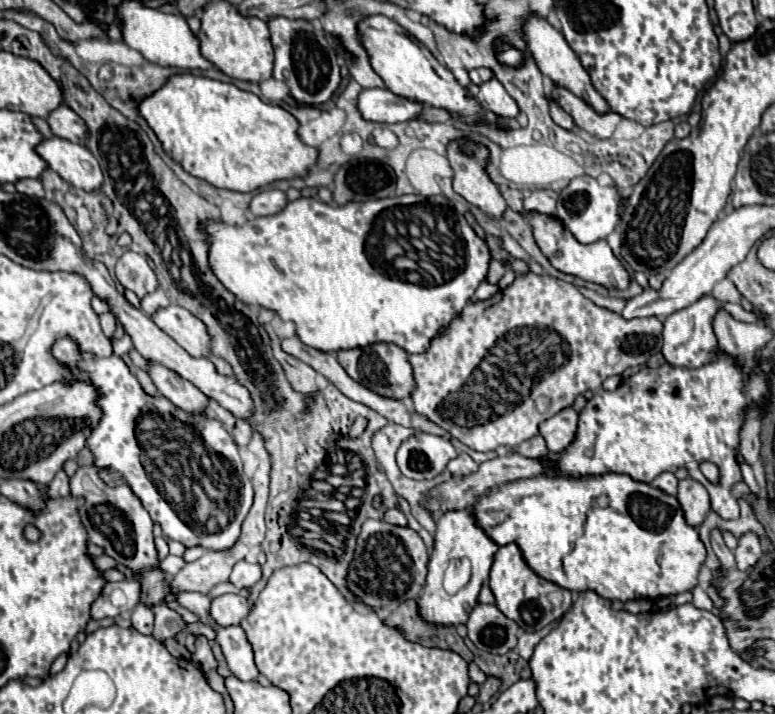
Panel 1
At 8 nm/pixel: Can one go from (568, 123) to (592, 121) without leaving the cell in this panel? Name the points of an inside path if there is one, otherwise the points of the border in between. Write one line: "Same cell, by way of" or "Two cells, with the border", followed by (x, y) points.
Two cells, with the border (550, 100), (553, 100), (564, 112), (570, 114), (575, 124)

